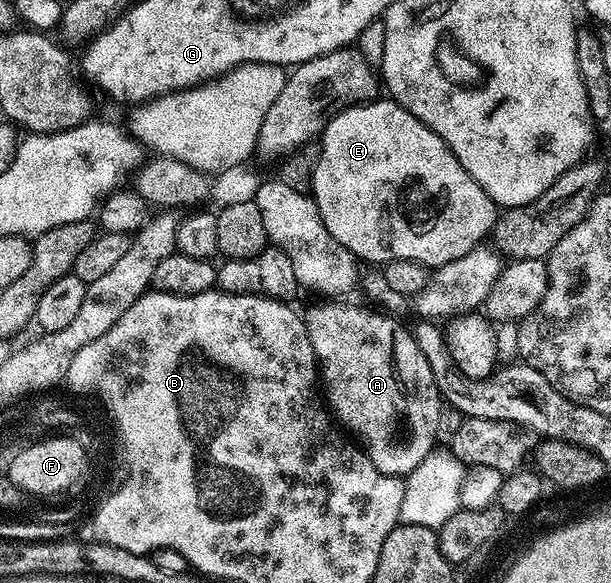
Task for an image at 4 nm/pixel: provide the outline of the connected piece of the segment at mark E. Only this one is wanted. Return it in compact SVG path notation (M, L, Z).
M377 98L367 104L354 104L351 108L339 109L329 119L318 143L320 157L312 171L310 195L316 201L318 214L326 226L326 230L330 230L330 234L335 240L342 246L346 246L346 250L350 250L357 261L364 263L365 260L370 264L368 266L383 266L395 260L405 260L420 264L423 268L435 270L469 254L493 235L498 219L498 205L488 197L486 190L482 190L482 186L478 186L478 182L474 182L474 178L470 178L470 174L466 174L466 170L462 170L462 162L458 162L458 158L454 158L454 154L446 146L446 142L442 142L442 138L438 138L438 134L434 134L434 130L430 130L425 124L418 122L418 118L414 118L414 114L407 112L395 100Z

